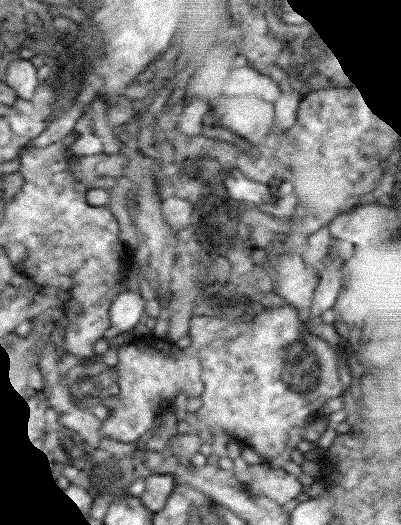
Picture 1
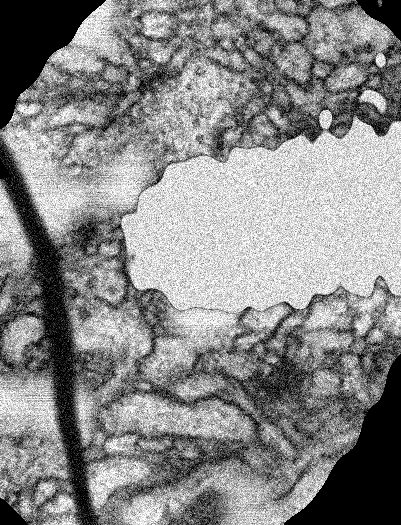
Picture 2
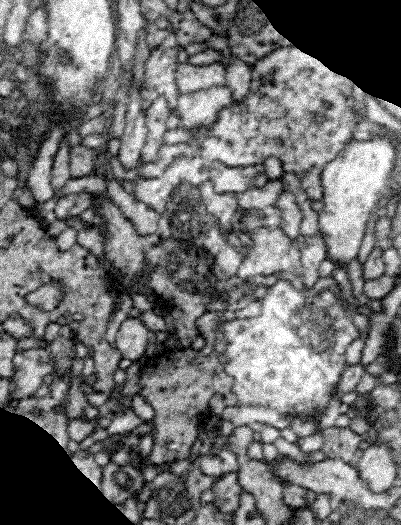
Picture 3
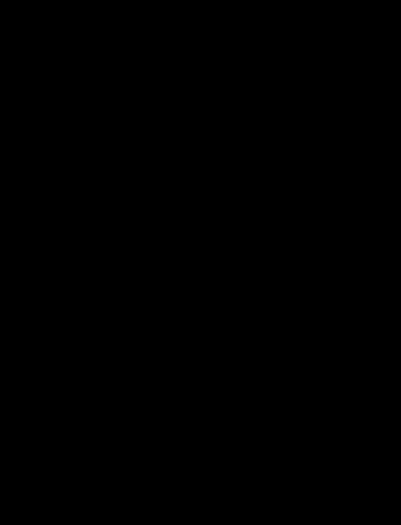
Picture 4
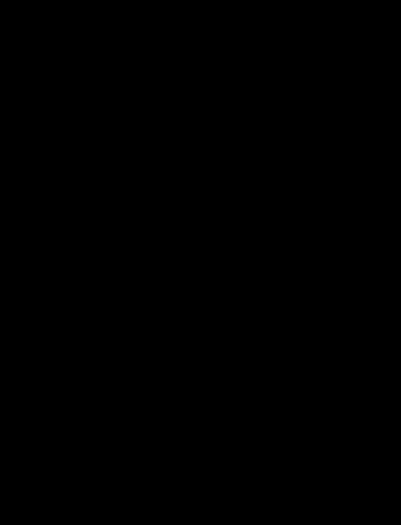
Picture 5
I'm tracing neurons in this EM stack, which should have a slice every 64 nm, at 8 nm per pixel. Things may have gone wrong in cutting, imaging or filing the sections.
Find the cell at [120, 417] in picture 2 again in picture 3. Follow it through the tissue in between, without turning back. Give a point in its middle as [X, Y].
[353, 184]

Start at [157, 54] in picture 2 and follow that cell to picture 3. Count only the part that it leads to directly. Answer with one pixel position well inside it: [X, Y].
[3, 349]

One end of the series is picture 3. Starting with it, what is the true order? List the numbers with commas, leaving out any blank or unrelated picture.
3, 1, 2

